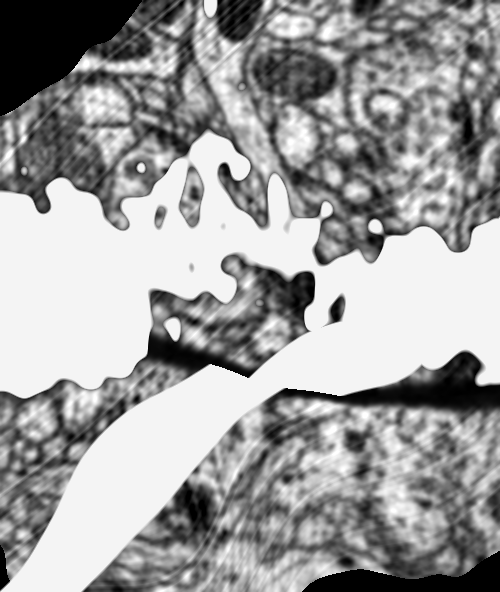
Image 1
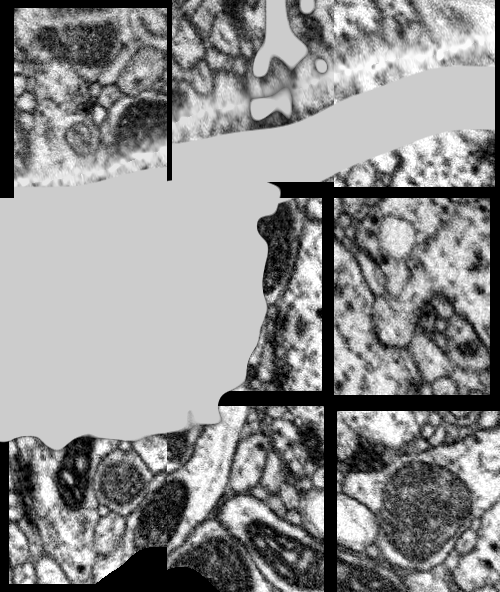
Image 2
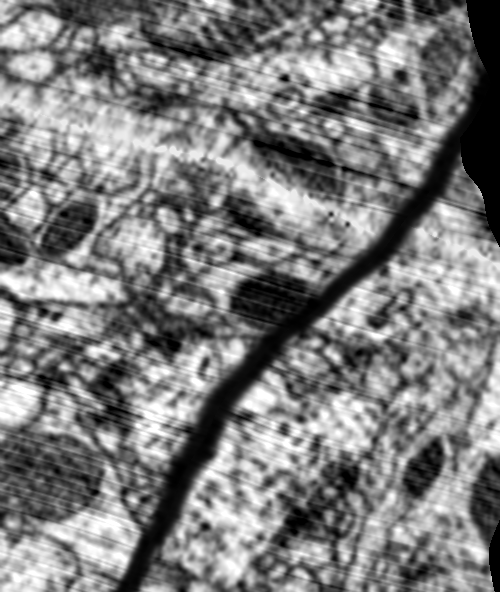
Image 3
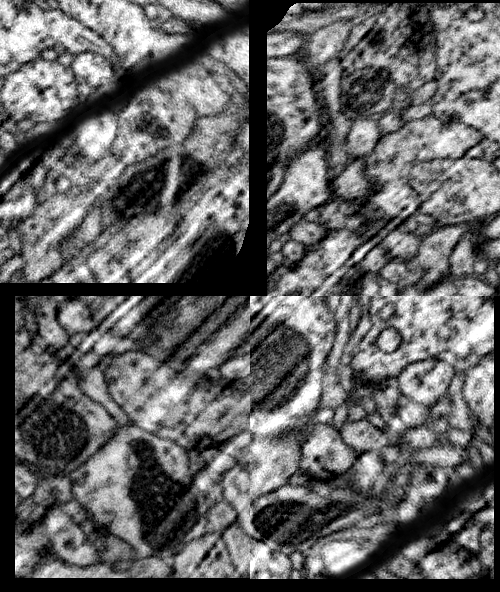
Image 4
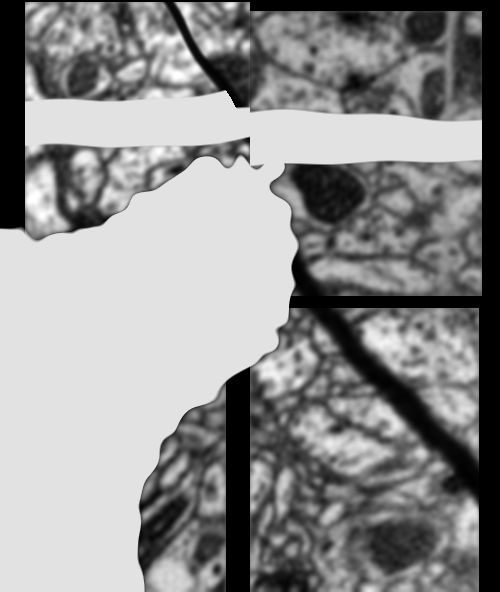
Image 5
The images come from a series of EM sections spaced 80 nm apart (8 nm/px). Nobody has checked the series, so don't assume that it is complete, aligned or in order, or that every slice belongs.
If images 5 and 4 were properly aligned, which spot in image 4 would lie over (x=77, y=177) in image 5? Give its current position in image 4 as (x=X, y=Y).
(x=346, y=149)

